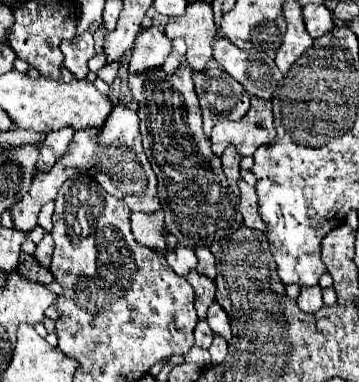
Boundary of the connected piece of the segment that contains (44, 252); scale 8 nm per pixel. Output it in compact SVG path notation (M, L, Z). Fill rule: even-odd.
M45 234L43 240L37 244L33 256L37 258L37 262L41 262L45 268L49 268L51 266L51 254L53 254L53 238L49 234Z

